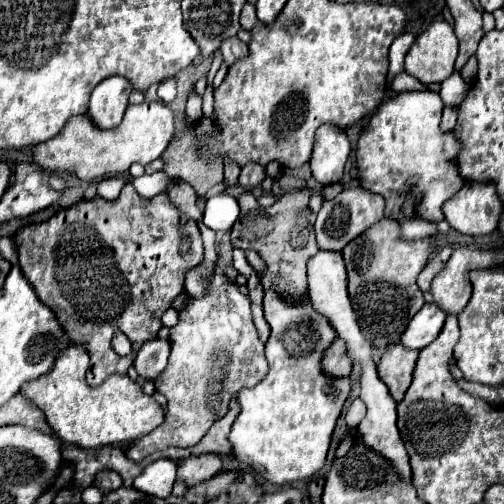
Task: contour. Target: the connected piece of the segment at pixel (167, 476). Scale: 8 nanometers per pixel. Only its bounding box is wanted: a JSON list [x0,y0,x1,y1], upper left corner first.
[134,458,178,496]

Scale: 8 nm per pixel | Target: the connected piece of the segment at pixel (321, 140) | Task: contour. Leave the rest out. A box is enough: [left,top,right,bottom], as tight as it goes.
[310,124,350,184]

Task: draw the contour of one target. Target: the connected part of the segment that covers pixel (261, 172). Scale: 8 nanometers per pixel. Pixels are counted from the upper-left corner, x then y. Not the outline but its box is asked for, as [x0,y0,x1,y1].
[238,162,266,190]

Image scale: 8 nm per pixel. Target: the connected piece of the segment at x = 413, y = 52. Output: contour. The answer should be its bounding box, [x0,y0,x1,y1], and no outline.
[404,22,458,84]

